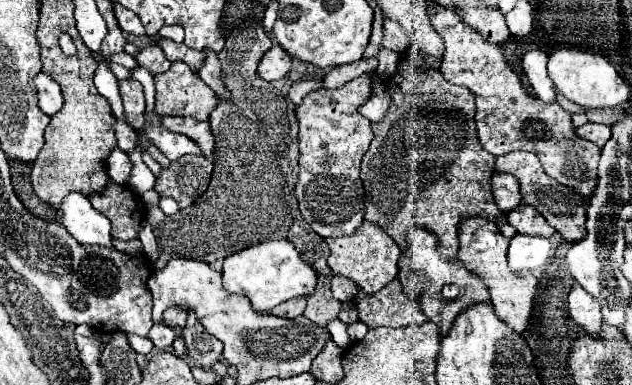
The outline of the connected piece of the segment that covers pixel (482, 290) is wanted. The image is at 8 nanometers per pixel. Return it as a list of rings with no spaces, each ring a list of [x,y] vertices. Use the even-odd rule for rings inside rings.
[[[414,227],[408,233],[408,249],[406,255],[400,257],[398,267],[398,279],[404,287],[404,293],[412,299],[418,301],[422,313],[428,317],[428,321],[432,321],[434,325],[438,325],[440,335],[446,335],[446,331],[450,331],[450,327],[454,325],[454,319],[458,317],[458,311],[462,311],[462,307],[468,307],[470,303],[490,303],[488,297],[488,289],[482,283],[482,279],[478,279],[474,273],[470,273],[460,261],[446,261],[440,259],[438,251],[436,251],[436,237],[422,229],[422,227]],[[444,285],[456,285],[458,287],[458,295],[454,299],[446,299],[442,295]]]

